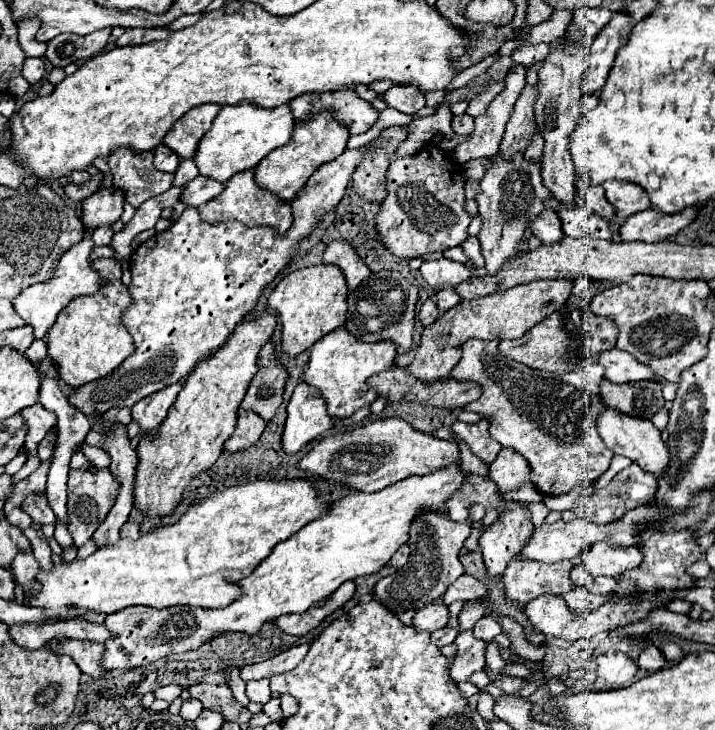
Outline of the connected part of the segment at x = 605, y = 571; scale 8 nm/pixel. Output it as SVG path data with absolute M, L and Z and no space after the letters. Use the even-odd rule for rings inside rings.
M600 541L592 545L582 555L588 571L592 577L606 575L606 577L620 577L624 571L630 571L634 567L640 567L642 563L642 551L636 547L612 547L606 541Z

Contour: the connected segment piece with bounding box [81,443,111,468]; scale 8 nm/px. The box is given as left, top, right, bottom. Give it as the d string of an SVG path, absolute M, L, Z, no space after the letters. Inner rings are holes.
M84 443L81 447L81 451L88 458L88 460L98 468L109 467L111 463L110 456L101 448L89 446Z

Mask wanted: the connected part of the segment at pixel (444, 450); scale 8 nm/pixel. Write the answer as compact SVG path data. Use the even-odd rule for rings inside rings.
M396 417L376 419L348 433L328 435L298 461L298 469L308 471L318 479L324 479L334 485L346 485L364 493L380 491L410 475L434 473L444 465L456 465L462 471L458 445L454 441L436 439L432 435L420 433L404 419Z

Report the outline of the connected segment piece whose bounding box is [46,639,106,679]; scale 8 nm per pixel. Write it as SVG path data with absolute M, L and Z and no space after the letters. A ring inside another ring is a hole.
M52 639L46 643L50 651L56 651L56 655L70 655L74 663L80 667L82 673L98 679L104 677L106 671L100 665L100 657L104 651L102 643L90 643L90 641L76 641L76 639Z

